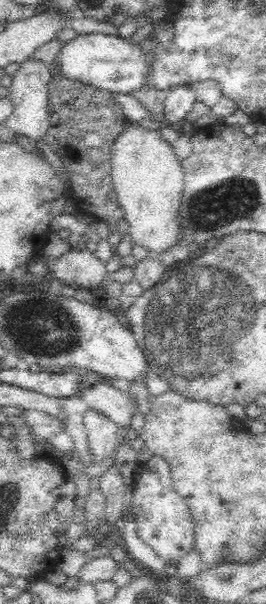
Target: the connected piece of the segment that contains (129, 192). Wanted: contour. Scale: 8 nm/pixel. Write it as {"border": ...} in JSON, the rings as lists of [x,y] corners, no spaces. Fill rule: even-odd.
{"border":[[[127,118],[121,123],[121,130],[110,145],[110,178],[118,204],[124,211],[123,218],[129,224],[132,242],[151,254],[171,250],[180,236],[177,212],[184,186],[181,160],[176,156],[174,147],[162,138],[159,129],[132,124]]]}

